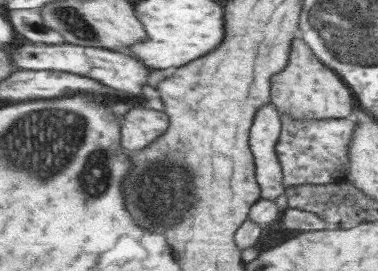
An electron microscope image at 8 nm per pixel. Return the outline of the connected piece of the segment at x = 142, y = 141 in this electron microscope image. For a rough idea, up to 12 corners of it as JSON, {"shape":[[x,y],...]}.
{"shape":[[138,105],[122,117],[128,149],[146,148],[170,127],[164,111]]}

